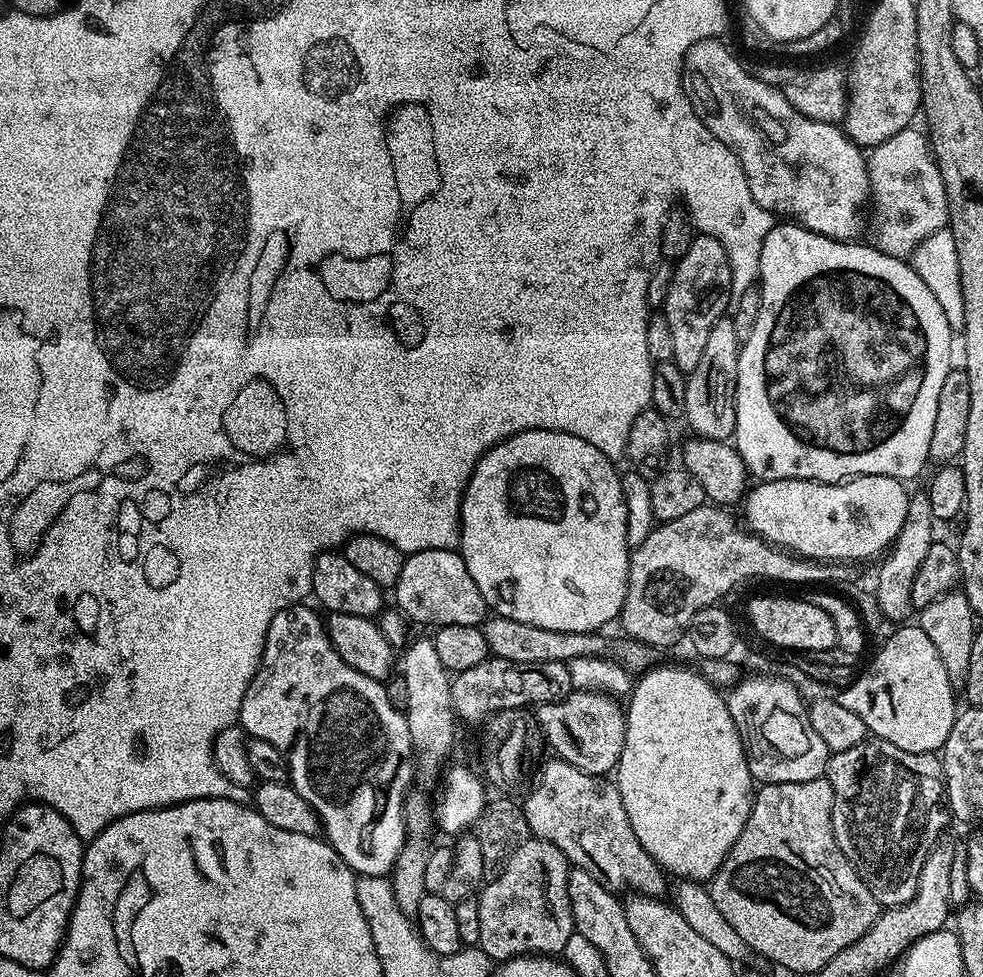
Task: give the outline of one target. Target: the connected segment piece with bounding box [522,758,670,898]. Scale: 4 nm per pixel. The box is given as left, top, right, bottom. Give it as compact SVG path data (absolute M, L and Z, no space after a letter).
M551 759L541 766L540 781L529 790L528 797L522 800L531 835L535 839L558 846L558 850L566 854L569 865L586 870L586 874L590 874L598 883L611 888L617 894L629 892L663 897L670 888L670 883L668 884L666 880L668 878L656 859L644 849L642 842L638 842L638 834L634 834L630 818L626 818L626 806L622 806L622 794L615 783L603 776L578 770L578 766L565 760Z

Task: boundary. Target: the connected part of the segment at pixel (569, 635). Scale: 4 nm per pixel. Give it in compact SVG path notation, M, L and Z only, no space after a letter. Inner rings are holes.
M495 614L489 615L482 625L489 653L495 659L510 662L562 662L579 656L608 656L608 640L600 632L567 632L566 630L542 630L542 626L529 626L527 622L514 622Z

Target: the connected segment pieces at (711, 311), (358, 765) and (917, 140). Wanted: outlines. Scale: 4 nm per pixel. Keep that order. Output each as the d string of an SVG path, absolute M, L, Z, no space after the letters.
M697 235L690 250L686 250L686 254L675 261L670 290L662 309L666 322L670 322L674 345L671 361L678 366L678 370L687 374L694 370L694 366L698 366L706 341L710 338L710 330L714 330L714 322L725 319L733 296L732 263L728 260L726 250L714 237Z
M304 602L291 604L278 610L278 614L274 614L274 618L270 622L270 630L266 634L260 665L256 673L252 675L250 686L242 698L238 723L249 737L262 738L265 742L271 742L273 746L278 746L280 752L284 753L284 758L288 761L288 774L292 787L296 789L298 794L302 794L302 798L306 798L306 802L310 802L312 809L318 813L323 835L332 845L332 849L351 866L352 871L360 876L388 876L406 843L404 801L406 793L409 791L409 789L407 790L408 783L412 780L412 756L414 760L408 717L403 711L395 709L390 704L387 690L381 681L366 678L366 674L354 670L354 666L347 664L337 654L332 645L332 639L328 637L328 629L321 613L315 607L312 607L313 609L307 608L306 605L307 603Z
M909 126L898 130L898 134L886 138L886 142L871 149L867 161L870 196L874 204L876 200L876 220L880 223L876 228L875 247L891 256L911 257L912 251L923 240L930 238L930 234L948 226L946 190L942 182L942 174L936 165L936 157L932 155L932 145L921 129L919 132L916 126Z

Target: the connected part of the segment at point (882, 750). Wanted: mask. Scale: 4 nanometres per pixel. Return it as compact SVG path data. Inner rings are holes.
M868 738L863 744L850 746L850 750L831 753L826 779L834 790L832 829L842 854L846 854L846 858L856 867L856 873L866 882L870 894L874 894L876 901L884 908L908 904L918 890L922 864L943 837L940 835L944 832L944 823L950 820L946 811L941 757L934 752L898 750L898 746L890 742Z

